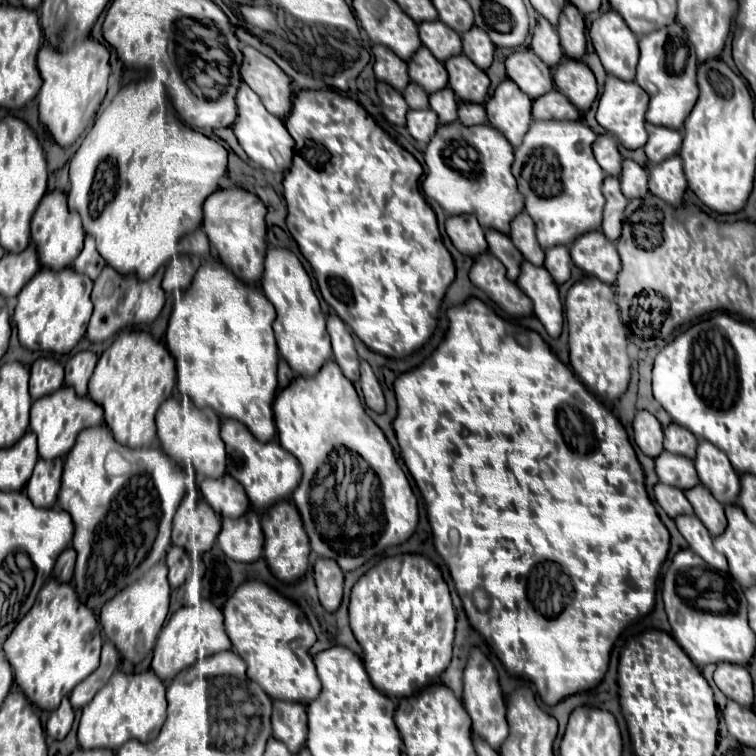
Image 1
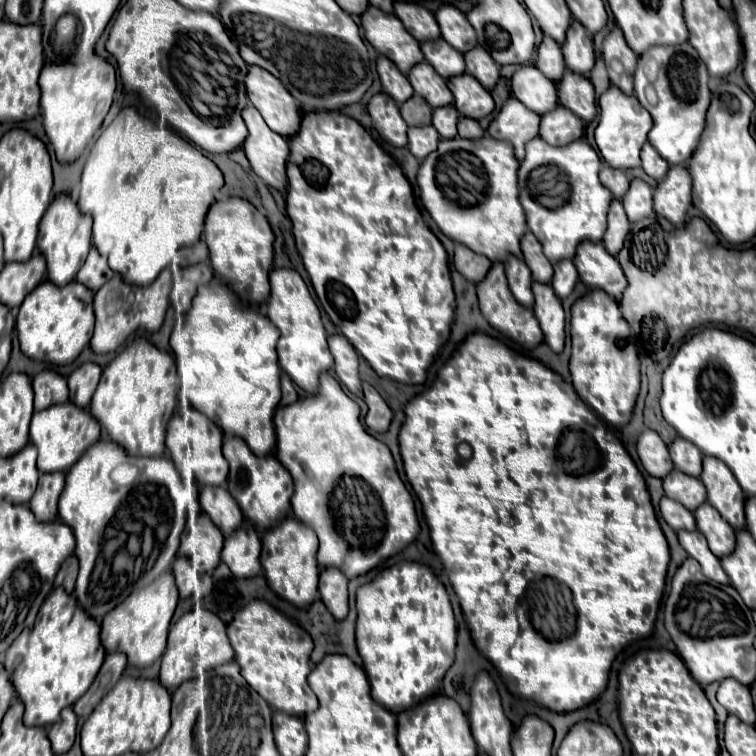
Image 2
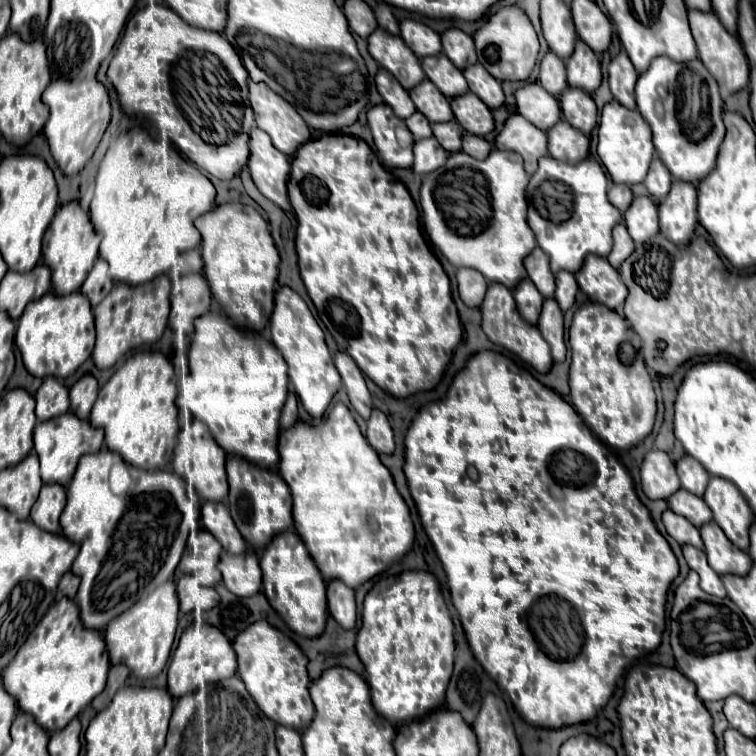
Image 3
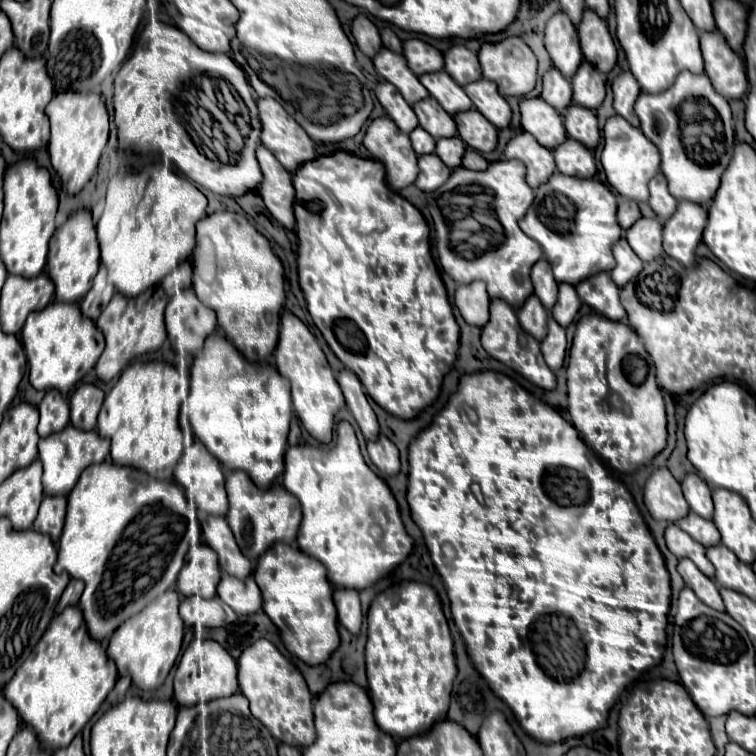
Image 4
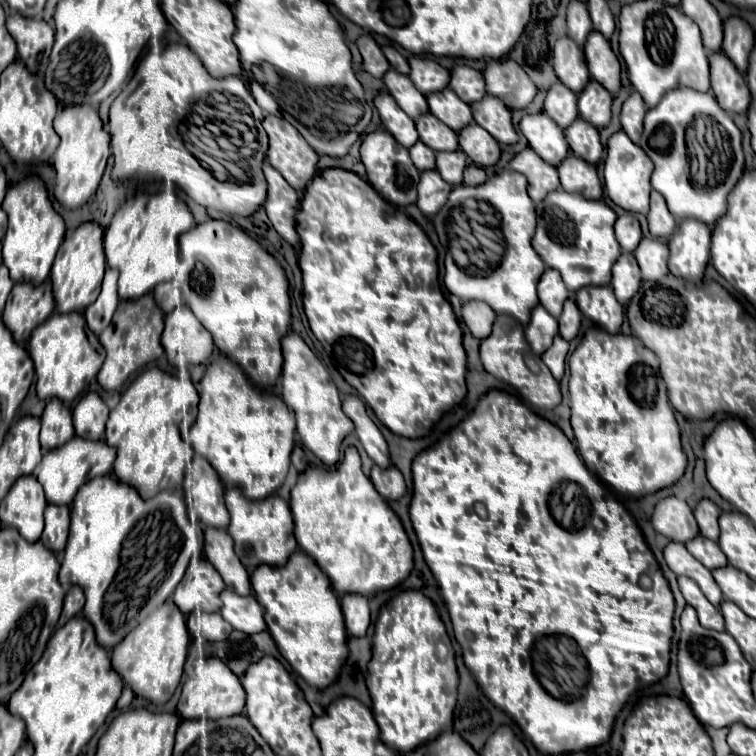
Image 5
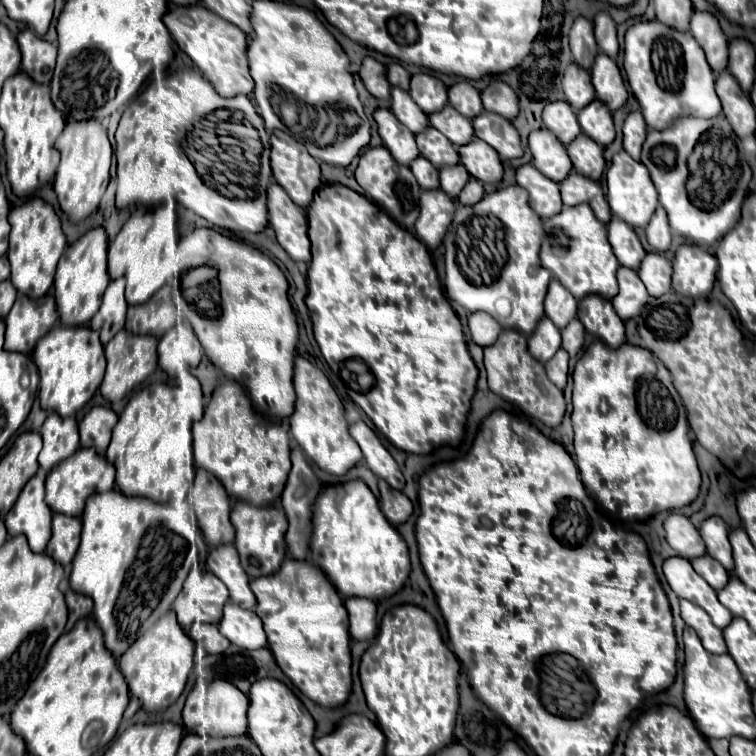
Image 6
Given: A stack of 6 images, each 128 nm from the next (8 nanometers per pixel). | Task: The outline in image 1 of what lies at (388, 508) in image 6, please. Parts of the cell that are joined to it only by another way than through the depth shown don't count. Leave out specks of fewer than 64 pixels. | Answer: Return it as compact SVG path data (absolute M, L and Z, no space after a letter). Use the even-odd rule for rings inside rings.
M360 360L360 388L362 388L362 394L364 394L366 406L372 408L374 412L384 412L386 402L384 402L382 386L380 386L372 366L366 360Z

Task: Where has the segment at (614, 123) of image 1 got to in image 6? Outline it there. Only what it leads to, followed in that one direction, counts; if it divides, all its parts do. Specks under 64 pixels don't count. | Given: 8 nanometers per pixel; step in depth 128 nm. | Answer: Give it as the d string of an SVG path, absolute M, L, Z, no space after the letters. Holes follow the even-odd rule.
M626 150L616 152L612 158L612 164L606 170L606 186L608 186L606 198L608 198L610 210L620 220L632 224L634 228L638 228L638 226L644 228L650 222L652 212L658 206L658 196L656 196L656 188L652 184L652 178L648 174L648 168L642 162L634 160Z

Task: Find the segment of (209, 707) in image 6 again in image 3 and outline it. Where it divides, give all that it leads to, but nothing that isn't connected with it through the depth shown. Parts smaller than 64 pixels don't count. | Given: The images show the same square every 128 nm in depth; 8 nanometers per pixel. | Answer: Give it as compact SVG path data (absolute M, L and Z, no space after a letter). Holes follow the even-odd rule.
M198 618L180 634L178 648L172 654L168 666L168 692L174 698L180 698L196 690L200 684L224 680L234 674L236 674L236 652L232 648L232 642L216 626Z

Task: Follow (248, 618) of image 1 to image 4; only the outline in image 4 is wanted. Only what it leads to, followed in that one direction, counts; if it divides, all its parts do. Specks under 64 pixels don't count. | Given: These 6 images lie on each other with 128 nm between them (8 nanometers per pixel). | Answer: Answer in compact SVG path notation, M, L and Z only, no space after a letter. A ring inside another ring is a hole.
M260 638L246 646L238 658L238 686L248 698L252 714L272 732L280 742L292 746L308 746L316 738L312 716L312 694L304 676L270 640Z

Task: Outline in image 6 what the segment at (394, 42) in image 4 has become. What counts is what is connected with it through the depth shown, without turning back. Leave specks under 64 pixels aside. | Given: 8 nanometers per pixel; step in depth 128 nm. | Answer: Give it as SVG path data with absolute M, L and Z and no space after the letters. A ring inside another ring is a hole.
M390 62L390 66L388 66L388 82L392 86L400 86L400 88L408 90L410 74L406 72L406 68L400 62Z

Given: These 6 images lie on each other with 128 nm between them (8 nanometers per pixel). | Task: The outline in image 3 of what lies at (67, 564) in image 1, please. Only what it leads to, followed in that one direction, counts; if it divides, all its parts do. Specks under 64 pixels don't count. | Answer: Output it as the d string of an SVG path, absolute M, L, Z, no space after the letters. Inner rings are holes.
M66 572L60 578L60 584L58 584L58 596L74 598L76 592L78 592L78 584L80 584L80 578L74 572Z

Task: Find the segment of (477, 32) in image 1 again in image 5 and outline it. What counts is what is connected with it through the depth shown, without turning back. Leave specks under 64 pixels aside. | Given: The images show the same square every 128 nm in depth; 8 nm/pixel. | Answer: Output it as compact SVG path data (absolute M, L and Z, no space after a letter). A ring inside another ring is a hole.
M486 94L482 100L470 104L474 122L486 128L500 144L514 144L518 134L510 120L510 108L496 96Z

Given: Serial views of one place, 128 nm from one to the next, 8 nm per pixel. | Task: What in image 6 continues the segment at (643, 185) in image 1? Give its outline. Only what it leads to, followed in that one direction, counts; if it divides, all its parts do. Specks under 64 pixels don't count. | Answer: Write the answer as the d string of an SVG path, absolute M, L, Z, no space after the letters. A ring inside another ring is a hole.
M646 252L638 276L642 278L646 290L650 296L662 296L670 290L670 276L672 276L672 264L670 260L660 252Z

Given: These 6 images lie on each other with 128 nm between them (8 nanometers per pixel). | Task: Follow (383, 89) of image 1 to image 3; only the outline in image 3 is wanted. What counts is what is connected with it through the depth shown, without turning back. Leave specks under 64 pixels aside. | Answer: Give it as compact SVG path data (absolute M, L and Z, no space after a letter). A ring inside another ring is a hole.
M388 104L372 106L368 110L368 124L380 162L386 168L412 166L414 136L408 132L404 120L398 118Z

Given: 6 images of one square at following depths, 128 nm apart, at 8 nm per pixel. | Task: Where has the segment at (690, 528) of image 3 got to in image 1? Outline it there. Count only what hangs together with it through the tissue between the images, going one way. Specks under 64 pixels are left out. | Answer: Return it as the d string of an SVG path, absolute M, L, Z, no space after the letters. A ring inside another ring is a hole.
M658 482L654 486L654 496L658 500L658 504L664 508L664 512L674 518L678 514L694 514L690 502L686 500L684 492L672 484L664 484L664 482Z

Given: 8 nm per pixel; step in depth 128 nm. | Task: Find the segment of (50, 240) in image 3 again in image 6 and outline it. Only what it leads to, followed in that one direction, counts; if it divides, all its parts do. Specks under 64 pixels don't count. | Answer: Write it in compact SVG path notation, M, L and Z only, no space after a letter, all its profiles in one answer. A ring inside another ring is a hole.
M104 228L88 230L84 236L80 236L74 244L66 248L64 256L58 262L54 280L54 296L60 312L60 324L64 326L88 324L90 318L98 312L102 294L110 282L106 266L106 250L108 250L108 238Z

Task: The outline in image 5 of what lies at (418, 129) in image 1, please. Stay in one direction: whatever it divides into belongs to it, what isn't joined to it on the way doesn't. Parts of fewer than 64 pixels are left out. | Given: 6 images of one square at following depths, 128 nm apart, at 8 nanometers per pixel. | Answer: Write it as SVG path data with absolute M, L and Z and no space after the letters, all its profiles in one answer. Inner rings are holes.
M424 170L420 172L418 184L418 206L426 216L432 216L440 210L440 204L448 200L448 192L452 186L440 176L438 170Z

